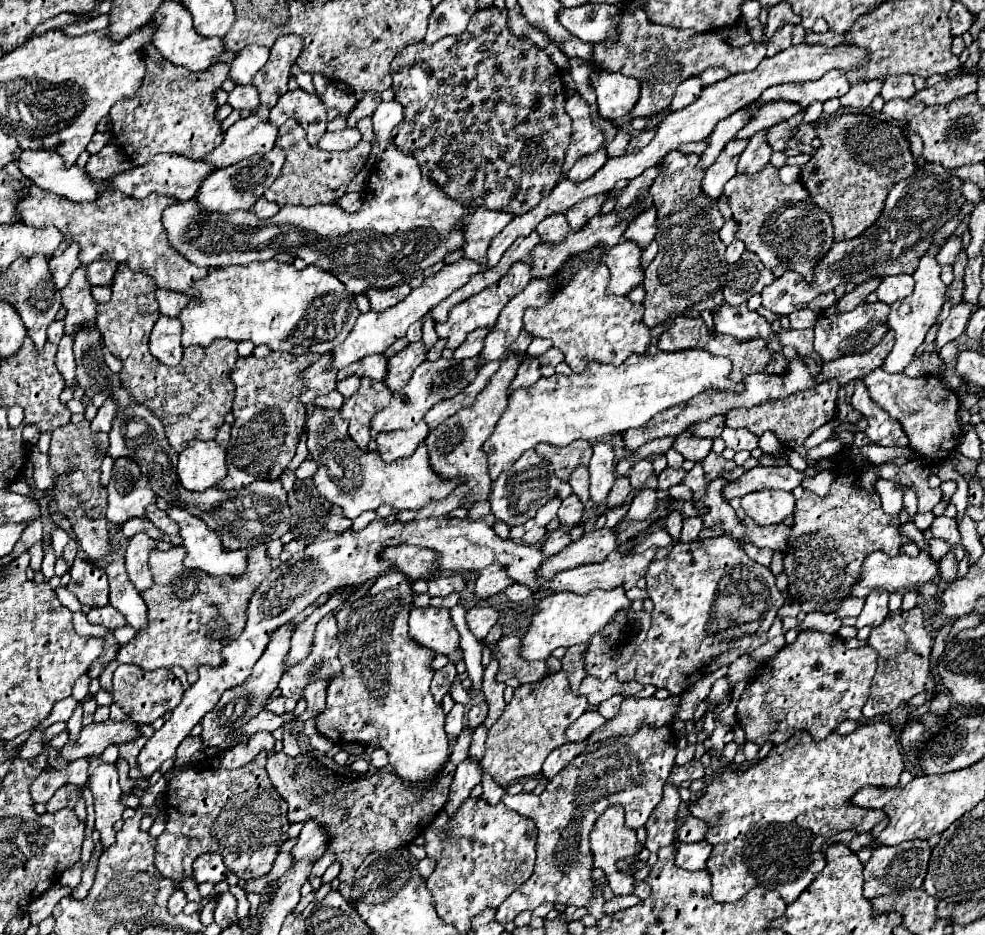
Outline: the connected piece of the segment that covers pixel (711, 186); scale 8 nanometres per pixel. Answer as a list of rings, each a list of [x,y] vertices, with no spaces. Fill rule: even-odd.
[[[731,140],[719,154],[719,158],[705,170],[701,180],[701,190],[711,200],[717,200],[723,194],[723,186],[727,180],[735,176],[735,166],[739,160],[739,154],[745,150],[747,140]]]

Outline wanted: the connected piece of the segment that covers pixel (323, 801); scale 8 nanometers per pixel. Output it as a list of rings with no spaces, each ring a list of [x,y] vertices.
[[[463,730],[453,746],[451,758],[443,764],[439,778],[435,778],[435,786],[425,790],[417,790],[415,786],[407,786],[395,772],[375,770],[361,776],[341,776],[331,768],[317,762],[311,756],[287,756],[285,752],[275,752],[267,760],[267,772],[271,784],[277,788],[281,798],[289,804],[289,822],[307,822],[315,820],[329,834],[327,852],[335,854],[335,860],[341,864],[339,872],[339,892],[343,898],[355,908],[355,902],[349,898],[351,888],[355,884],[355,872],[371,852],[386,852],[407,846],[413,838],[421,836],[425,826],[433,822],[435,814],[439,814],[449,796],[449,784],[453,780],[457,764],[461,764],[469,754],[471,730]]]

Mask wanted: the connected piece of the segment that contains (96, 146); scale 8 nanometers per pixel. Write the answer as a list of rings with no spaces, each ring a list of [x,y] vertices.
[[[105,130],[105,132],[97,132],[93,138],[91,138],[91,142],[87,144],[87,152],[89,154],[95,154],[95,152],[99,152],[109,140],[113,138],[113,134],[111,134],[111,130]]]

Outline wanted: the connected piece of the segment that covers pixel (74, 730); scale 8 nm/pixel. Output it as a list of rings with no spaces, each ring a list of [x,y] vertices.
[[[85,696],[85,700],[81,700],[79,704],[77,704],[77,708],[75,708],[75,712],[73,712],[73,716],[67,720],[67,728],[69,728],[69,740],[73,740],[77,734],[79,734],[79,730],[81,730],[81,716],[83,716],[83,704],[87,702],[87,700],[91,700],[91,696]]]

